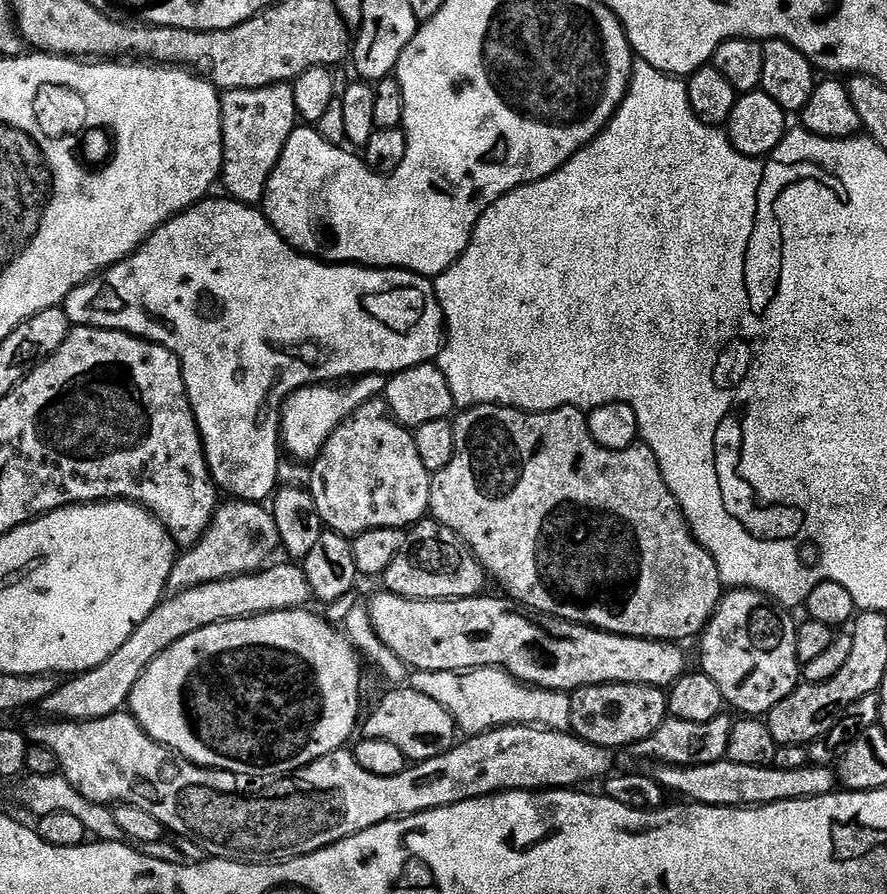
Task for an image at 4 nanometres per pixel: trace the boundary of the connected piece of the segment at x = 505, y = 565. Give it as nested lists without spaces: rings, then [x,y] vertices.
[[[479,404],[477,408],[463,409],[459,415],[454,420],[454,458],[450,458],[450,466],[446,466],[446,470],[435,473],[432,478],[430,516],[437,524],[464,539],[464,543],[484,567],[485,573],[500,583],[499,591],[507,599],[540,616],[554,616],[558,620],[584,624],[587,628],[598,628],[601,632],[613,632],[619,636],[685,642],[691,636],[696,638],[703,633],[720,604],[722,581],[718,566],[708,550],[694,538],[688,519],[680,509],[680,503],[662,478],[658,458],[648,449],[647,444],[637,442],[626,450],[606,450],[598,446],[598,442],[594,442],[590,434],[588,417],[579,408],[521,412],[519,408],[503,408],[501,404]]]

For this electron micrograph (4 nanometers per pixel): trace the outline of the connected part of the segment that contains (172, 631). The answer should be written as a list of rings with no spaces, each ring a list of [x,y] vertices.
[[[296,562],[265,566],[259,572],[242,574],[234,578],[222,578],[218,582],[206,582],[202,586],[179,589],[175,594],[161,600],[155,610],[102,662],[102,666],[94,666],[94,670],[73,675],[57,687],[50,698],[42,705],[45,717],[62,720],[97,720],[121,711],[132,696],[138,678],[174,642],[186,638],[186,634],[194,634],[194,630],[202,630],[206,626],[214,626],[231,620],[245,620],[251,616],[261,616],[271,612],[281,612],[291,608],[304,608],[307,600],[313,599],[310,586],[306,582],[303,567]]]

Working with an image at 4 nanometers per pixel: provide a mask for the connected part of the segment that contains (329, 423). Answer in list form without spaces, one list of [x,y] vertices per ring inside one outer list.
[[[365,376],[357,379],[343,392],[340,386],[309,386],[300,388],[284,403],[284,411],[280,418],[280,430],[282,444],[288,448],[300,460],[311,462],[316,455],[328,445],[330,434],[343,422],[347,416],[358,406],[362,406],[368,400],[375,400],[384,391],[386,380],[383,376]]]

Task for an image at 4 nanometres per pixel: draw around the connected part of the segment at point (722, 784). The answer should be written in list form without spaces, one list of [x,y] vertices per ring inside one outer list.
[[[728,759],[713,764],[661,764],[655,765],[650,774],[669,793],[677,792],[677,797],[694,804],[708,804],[711,808],[755,808],[762,804],[777,804],[787,800],[809,800],[815,796],[829,796],[837,791],[838,776],[831,767],[809,766],[802,770],[782,770],[778,767],[763,768],[762,766],[738,766],[738,762]]]

